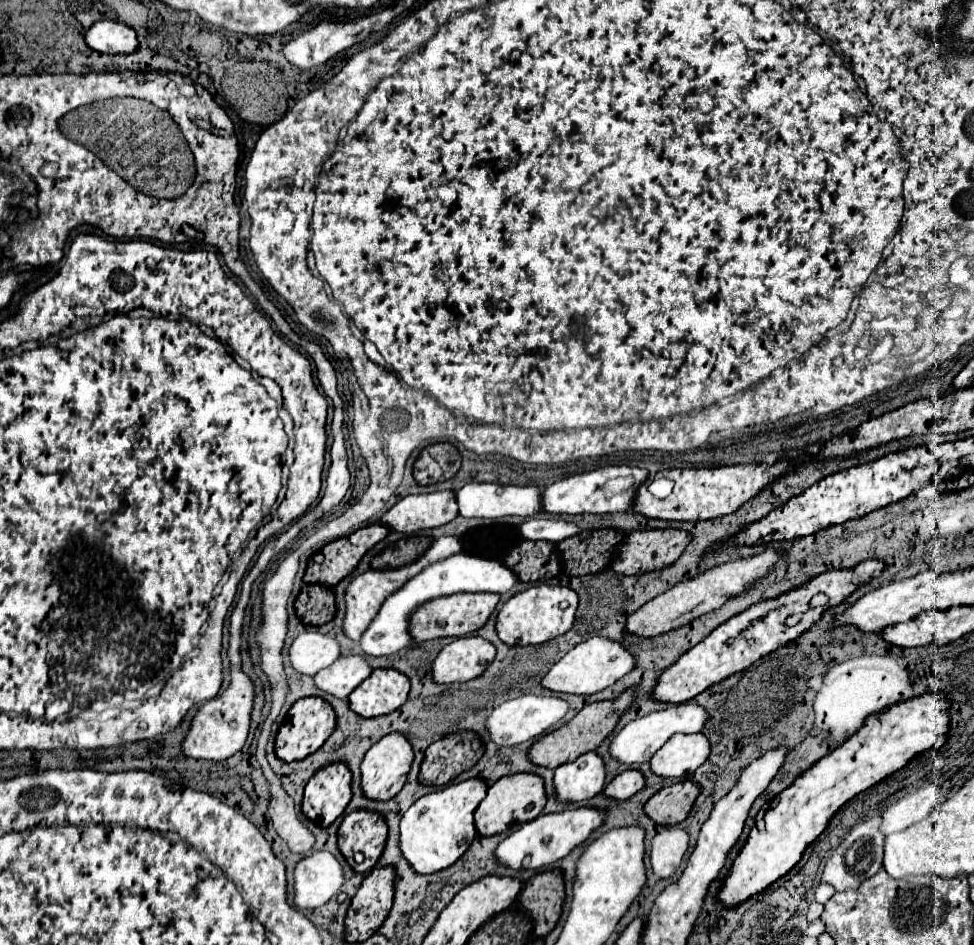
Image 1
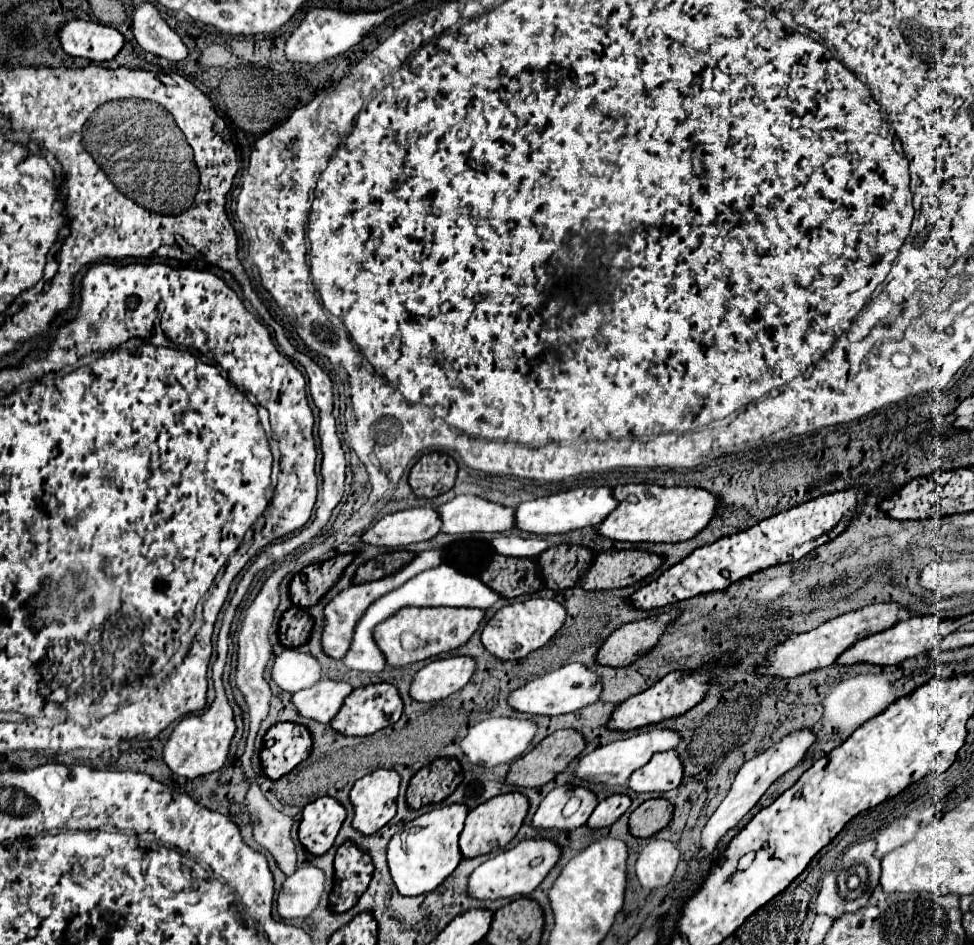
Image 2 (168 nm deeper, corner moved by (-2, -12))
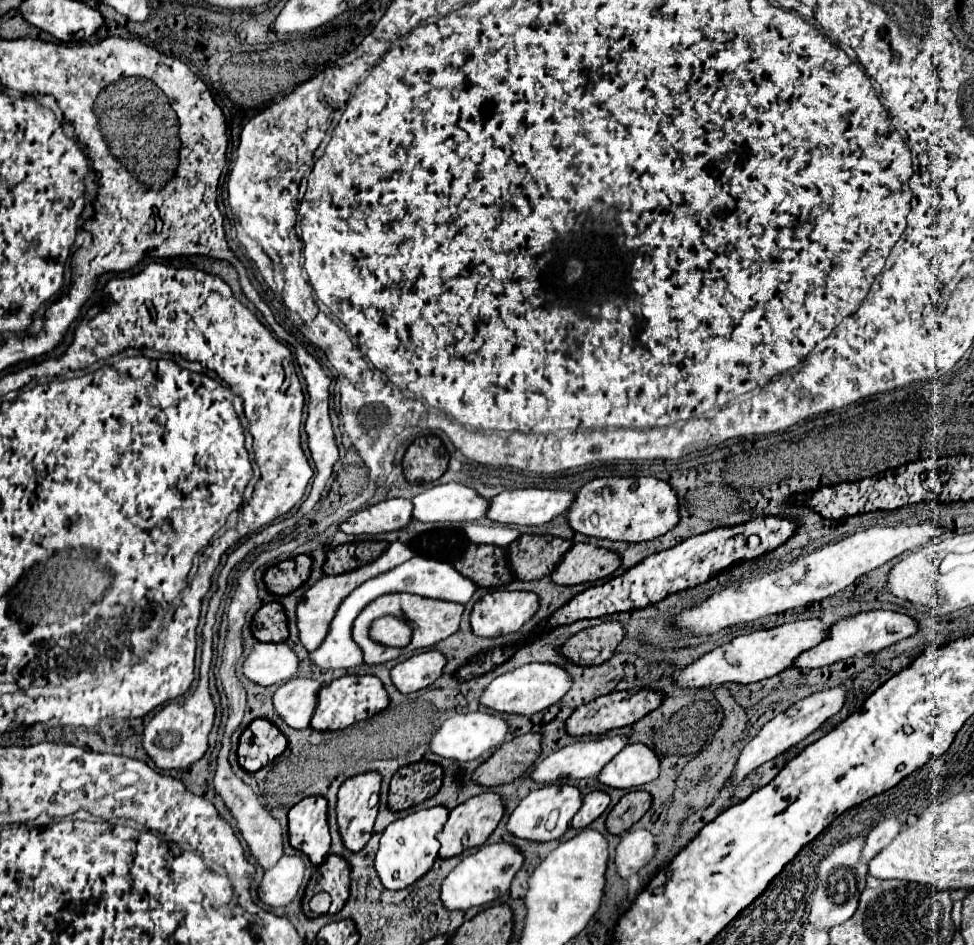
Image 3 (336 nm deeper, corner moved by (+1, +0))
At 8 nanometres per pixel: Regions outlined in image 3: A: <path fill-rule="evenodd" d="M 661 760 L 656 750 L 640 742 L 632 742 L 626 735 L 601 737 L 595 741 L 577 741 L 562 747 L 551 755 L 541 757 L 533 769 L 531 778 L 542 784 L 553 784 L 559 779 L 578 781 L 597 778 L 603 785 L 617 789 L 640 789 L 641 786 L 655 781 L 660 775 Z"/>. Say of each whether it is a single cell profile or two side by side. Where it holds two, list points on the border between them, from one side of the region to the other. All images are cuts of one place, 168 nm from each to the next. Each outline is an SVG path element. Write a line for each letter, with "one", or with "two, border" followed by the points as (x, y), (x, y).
A: two, border (632, 742), (607, 763), (597, 774), (597, 778)

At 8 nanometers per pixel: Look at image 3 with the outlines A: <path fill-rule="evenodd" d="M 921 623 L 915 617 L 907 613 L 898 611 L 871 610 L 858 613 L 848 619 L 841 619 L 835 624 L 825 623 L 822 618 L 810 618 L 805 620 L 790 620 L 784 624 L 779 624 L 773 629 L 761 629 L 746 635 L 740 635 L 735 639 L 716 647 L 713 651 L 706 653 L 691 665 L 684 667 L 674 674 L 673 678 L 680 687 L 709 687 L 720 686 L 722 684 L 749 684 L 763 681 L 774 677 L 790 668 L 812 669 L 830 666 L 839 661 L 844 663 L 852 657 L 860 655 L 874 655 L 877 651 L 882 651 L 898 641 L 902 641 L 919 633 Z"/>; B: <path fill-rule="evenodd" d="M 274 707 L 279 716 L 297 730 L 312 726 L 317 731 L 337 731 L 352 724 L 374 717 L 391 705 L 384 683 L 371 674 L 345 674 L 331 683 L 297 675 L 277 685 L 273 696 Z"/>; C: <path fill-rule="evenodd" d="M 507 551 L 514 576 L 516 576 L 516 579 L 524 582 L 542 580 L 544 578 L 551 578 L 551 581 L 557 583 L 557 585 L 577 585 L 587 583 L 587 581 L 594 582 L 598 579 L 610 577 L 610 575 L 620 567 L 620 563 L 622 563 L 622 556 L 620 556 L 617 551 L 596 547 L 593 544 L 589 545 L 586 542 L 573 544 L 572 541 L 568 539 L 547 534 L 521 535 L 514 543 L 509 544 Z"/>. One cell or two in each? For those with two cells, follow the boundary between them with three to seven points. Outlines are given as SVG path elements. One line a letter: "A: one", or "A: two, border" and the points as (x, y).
A: two, border (833, 624), (829, 635), (816, 646), (806, 650), (794, 662), (794, 666)
B: two, border (325, 684), (319, 691), (315, 709), (310, 719), (310, 725)
C: two, border (573, 544), (561, 557), (551, 577)

